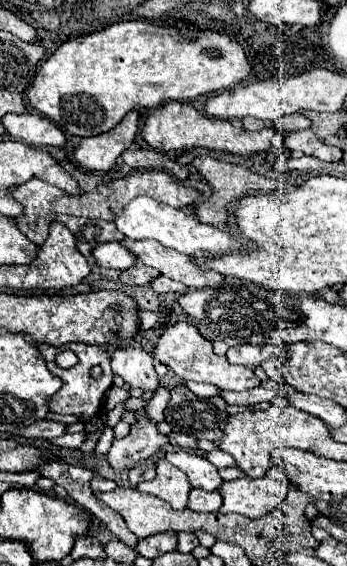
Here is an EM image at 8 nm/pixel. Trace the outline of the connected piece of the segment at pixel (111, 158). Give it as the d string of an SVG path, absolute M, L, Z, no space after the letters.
M131 111L125 119L107 133L81 139L75 149L75 159L89 171L109 171L117 157L131 147L139 127L139 113Z

